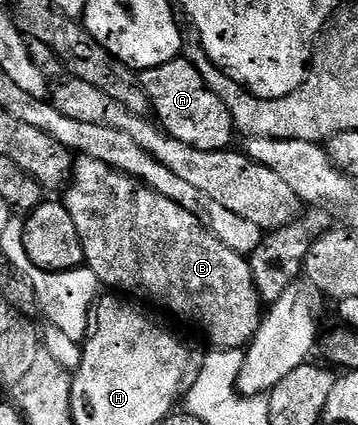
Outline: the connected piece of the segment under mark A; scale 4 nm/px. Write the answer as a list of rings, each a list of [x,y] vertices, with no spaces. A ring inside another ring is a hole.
[[[176,58],[161,66],[142,69],[141,83],[158,123],[171,137],[206,152],[226,151],[232,145],[230,143],[237,130],[235,120],[225,102],[221,102],[221,98],[186,58]]]

